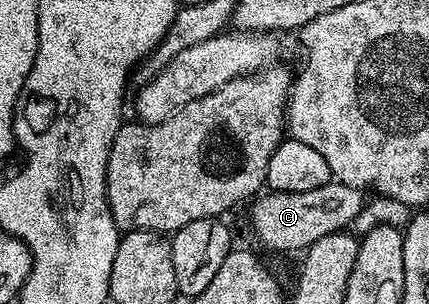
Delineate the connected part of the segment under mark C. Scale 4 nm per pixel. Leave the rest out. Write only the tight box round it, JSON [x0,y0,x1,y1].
[250,182,364,253]

